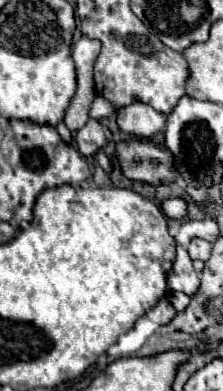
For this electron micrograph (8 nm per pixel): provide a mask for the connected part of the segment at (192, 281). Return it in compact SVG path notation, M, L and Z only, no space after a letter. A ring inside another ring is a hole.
M178 246L176 262L168 272L168 286L172 292L184 292L186 296L192 296L200 286L198 272L192 268L192 260L182 246Z

